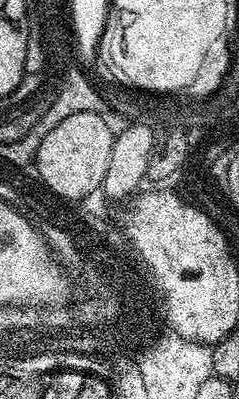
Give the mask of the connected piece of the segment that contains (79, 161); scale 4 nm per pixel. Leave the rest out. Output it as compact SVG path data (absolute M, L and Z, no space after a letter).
M80 111L69 115L62 123L57 123L52 131L45 135L36 156L38 177L47 190L61 198L63 202L89 198L101 190L104 175L107 172L109 142L114 135L108 131L100 113Z

